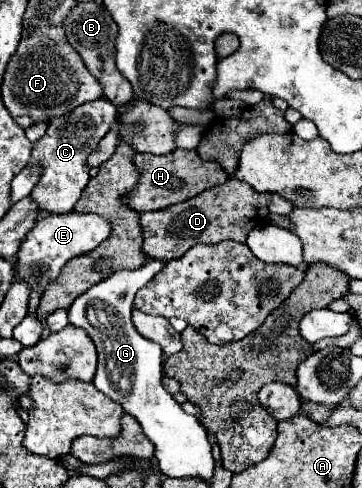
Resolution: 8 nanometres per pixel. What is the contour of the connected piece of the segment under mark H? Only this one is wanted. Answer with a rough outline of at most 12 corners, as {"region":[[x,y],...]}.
{"region":[[196,151],[136,153],[126,195],[158,211],[222,185],[228,175]]}

